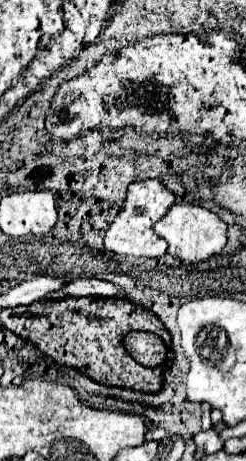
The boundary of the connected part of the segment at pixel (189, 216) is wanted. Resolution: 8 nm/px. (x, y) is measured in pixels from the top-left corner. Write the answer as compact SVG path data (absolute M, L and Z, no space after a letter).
M174 203L172 209L154 225L154 231L168 241L168 253L186 261L204 261L222 251L226 245L226 231L228 225L212 211L200 205L178 205Z

